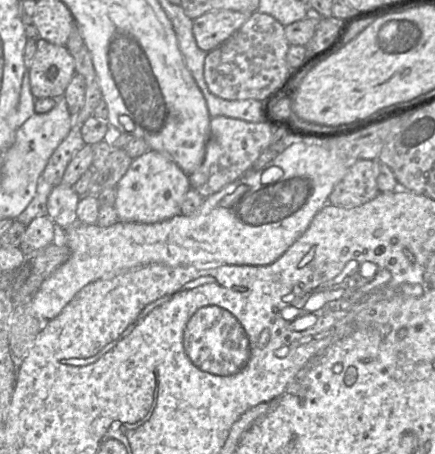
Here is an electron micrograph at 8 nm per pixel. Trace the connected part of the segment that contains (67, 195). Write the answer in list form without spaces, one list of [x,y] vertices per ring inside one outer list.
[[[64,183],[58,184],[51,190],[46,215],[59,230],[65,230],[78,221],[76,209],[80,198],[72,186]]]

